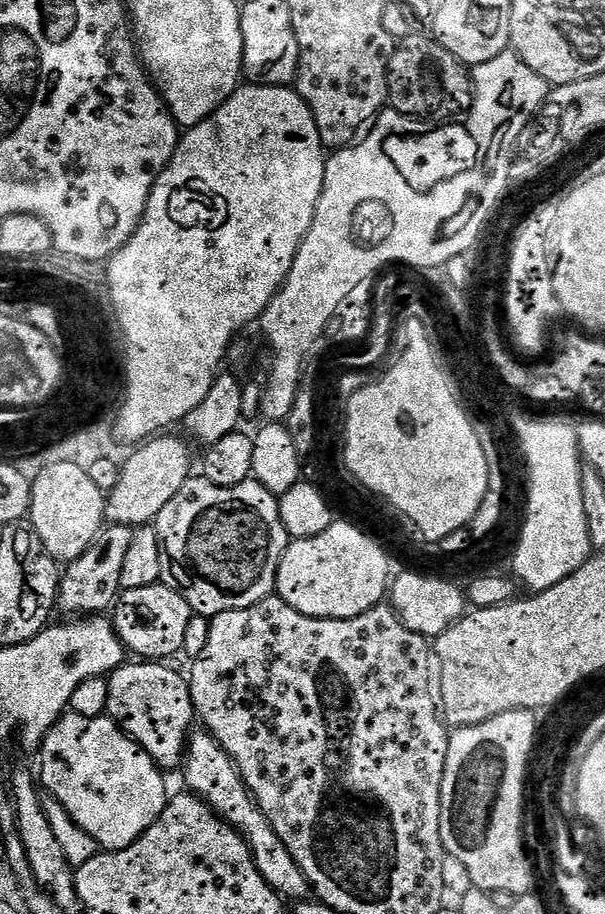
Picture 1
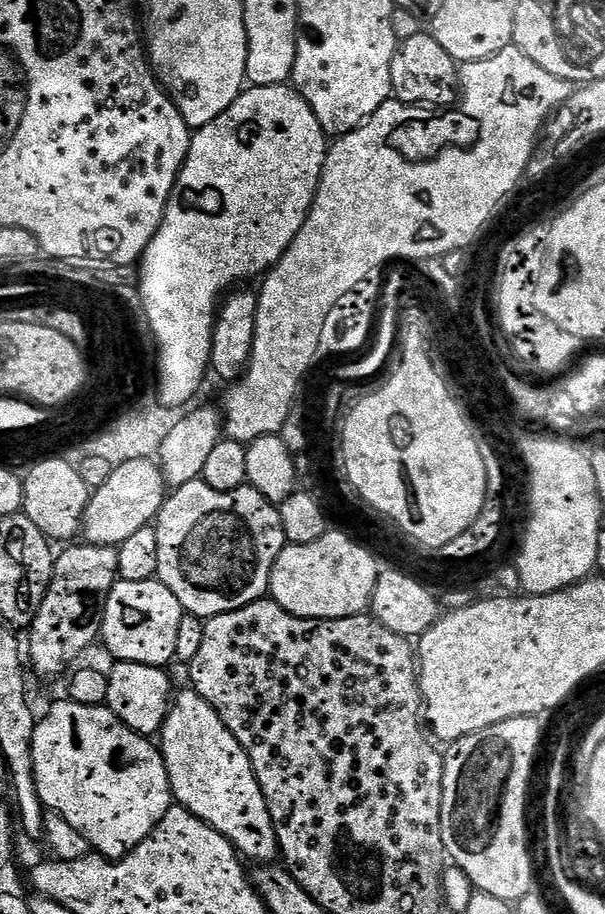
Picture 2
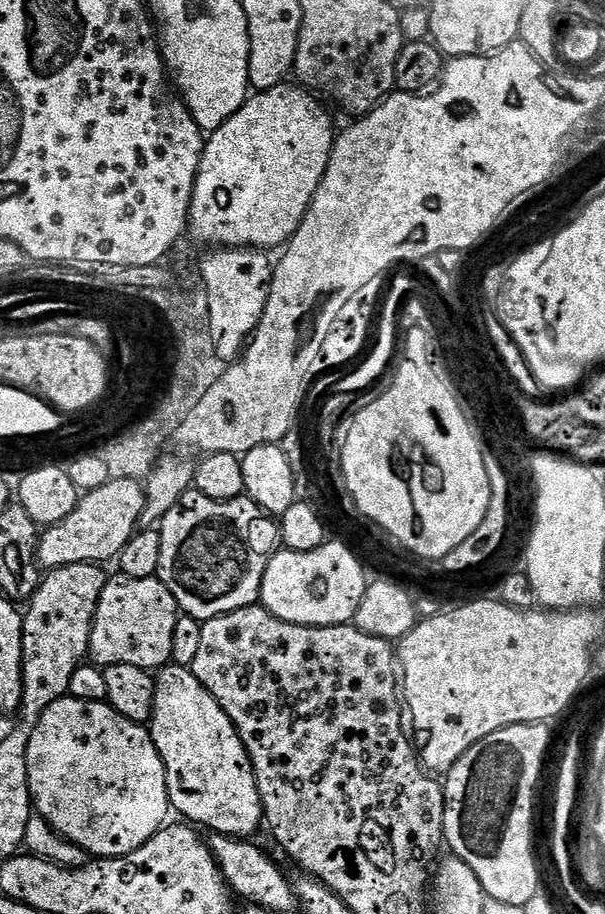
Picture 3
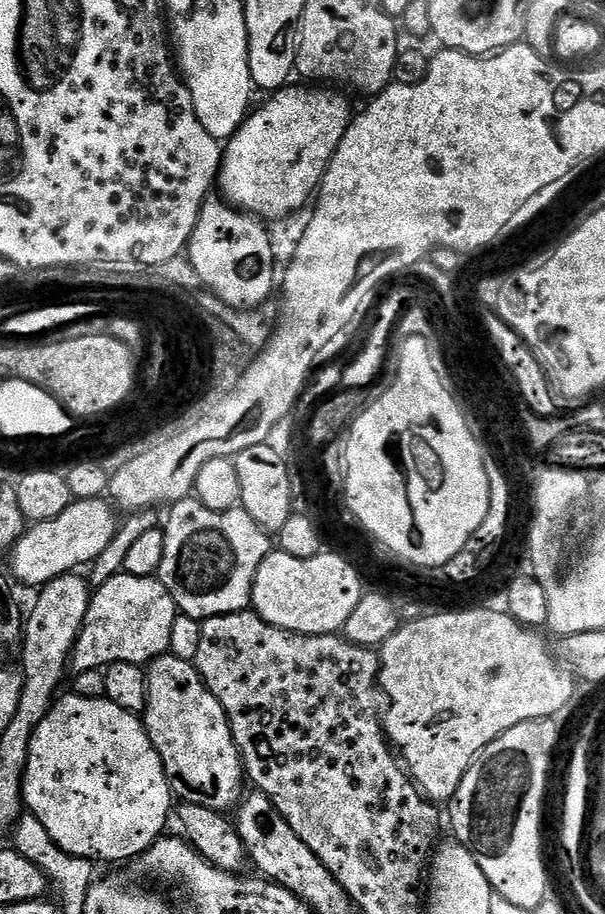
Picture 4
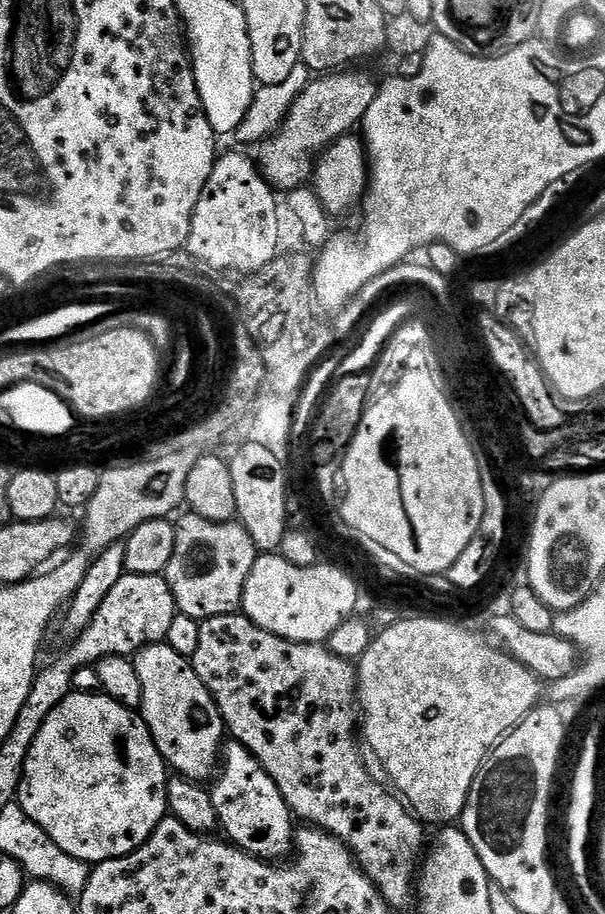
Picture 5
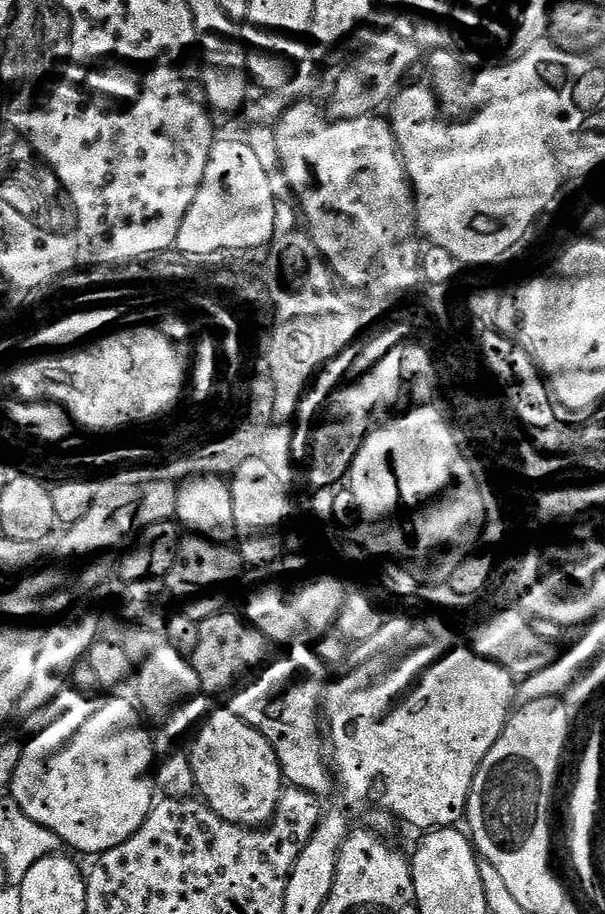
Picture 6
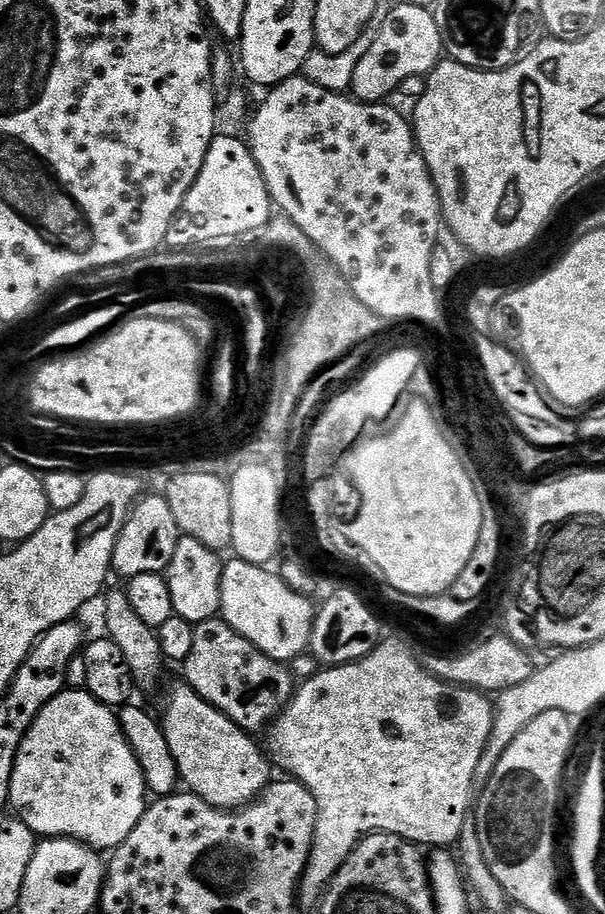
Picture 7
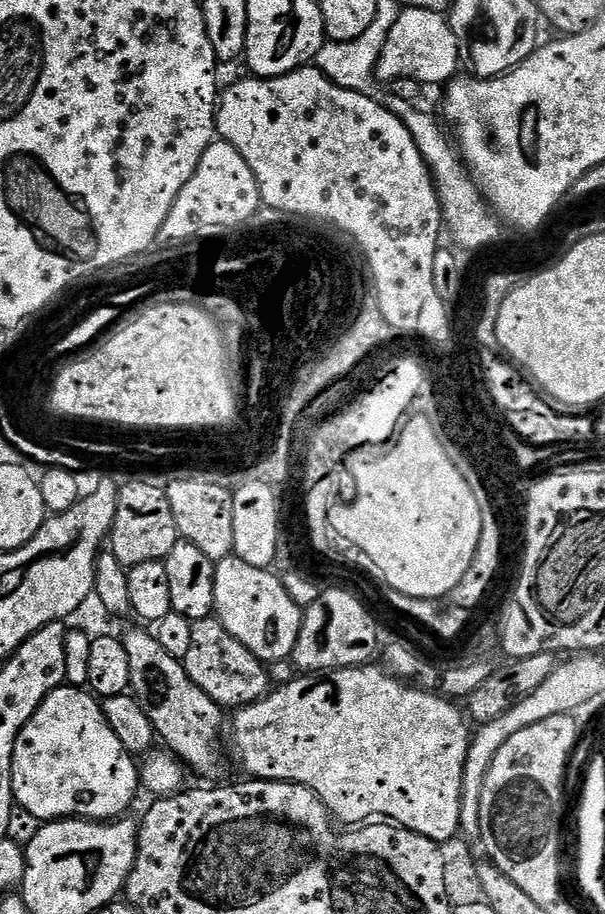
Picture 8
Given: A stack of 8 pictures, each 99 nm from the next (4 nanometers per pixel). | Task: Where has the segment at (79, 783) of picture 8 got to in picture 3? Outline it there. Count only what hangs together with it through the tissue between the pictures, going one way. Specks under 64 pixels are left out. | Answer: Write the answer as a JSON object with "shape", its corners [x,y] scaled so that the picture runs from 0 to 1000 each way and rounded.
{"shape":[[[121,761],[102,763],[96,768],[89,768],[69,781],[63,794],[56,794],[56,803],[50,803],[50,816],[43,821],[43,842],[46,844],[46,854],[50,856],[50,869],[58,887],[99,914],[122,921],[139,932],[152,939],[183,939],[188,937],[213,937],[221,930],[228,930],[255,912],[273,905],[279,896],[281,881],[278,879],[278,861],[274,860],[274,842],[268,829],[251,811],[251,802],[236,792],[223,792],[215,786],[195,781],[185,771],[177,768],[157,766],[142,768]]]}

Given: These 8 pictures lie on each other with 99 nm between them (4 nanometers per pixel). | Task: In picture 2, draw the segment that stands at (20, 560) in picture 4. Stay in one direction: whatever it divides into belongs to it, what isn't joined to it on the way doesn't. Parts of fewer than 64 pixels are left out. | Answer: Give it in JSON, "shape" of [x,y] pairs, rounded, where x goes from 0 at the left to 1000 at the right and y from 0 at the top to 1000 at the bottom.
{"shape":[[[256,502],[190,509],[180,525],[145,544],[136,574],[137,590],[149,595],[197,597],[208,593],[208,589],[215,589],[215,584],[228,584],[228,580],[246,577],[256,570],[273,546],[271,519]]]}

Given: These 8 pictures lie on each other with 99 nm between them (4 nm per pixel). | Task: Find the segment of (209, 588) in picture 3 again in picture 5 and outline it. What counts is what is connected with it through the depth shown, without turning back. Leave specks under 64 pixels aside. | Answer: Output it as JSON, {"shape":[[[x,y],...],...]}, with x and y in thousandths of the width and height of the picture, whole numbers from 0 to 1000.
{"shape":[[[322,562],[309,563],[291,573],[288,606],[281,606],[278,623],[268,627],[288,650],[293,666],[332,681],[355,674],[380,674],[395,671],[403,660],[407,632],[413,632],[413,624],[420,624],[420,615],[426,607],[420,589],[413,589],[413,584],[395,571],[362,573]]]}

